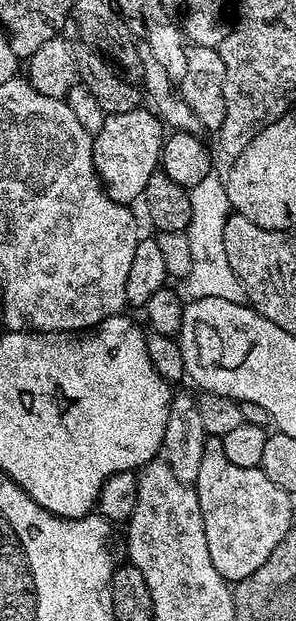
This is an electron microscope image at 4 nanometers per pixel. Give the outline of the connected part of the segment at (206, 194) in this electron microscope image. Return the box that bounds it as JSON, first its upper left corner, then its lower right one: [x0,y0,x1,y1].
[187,173,245,302]

